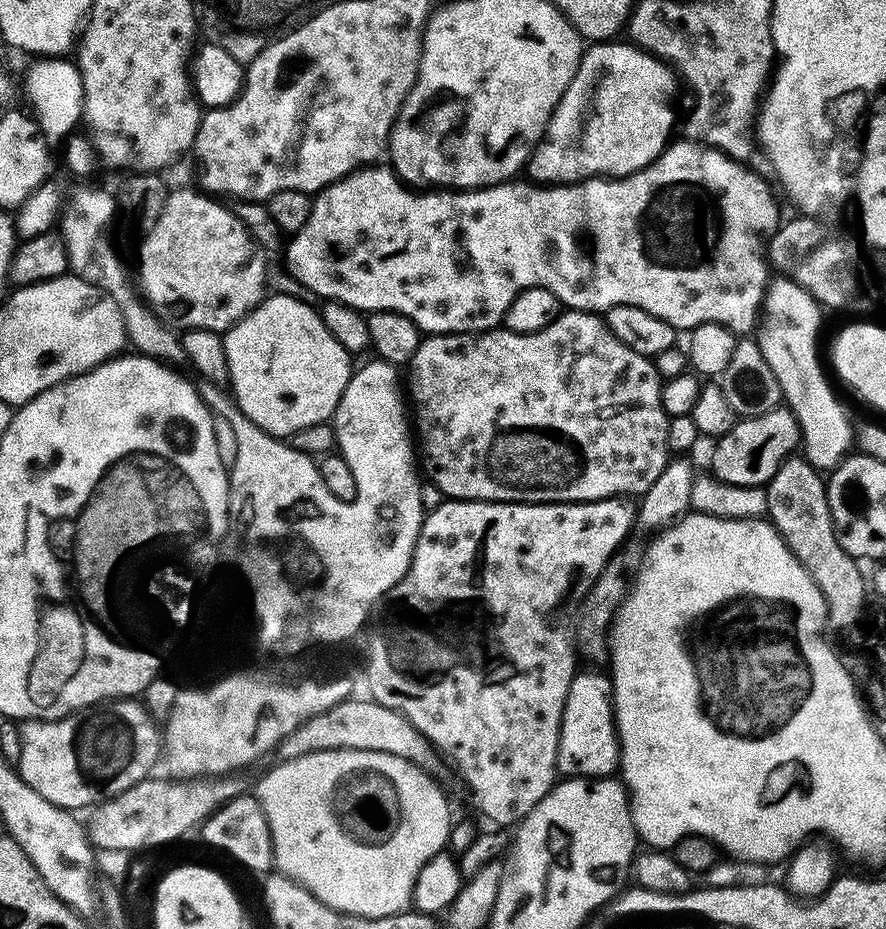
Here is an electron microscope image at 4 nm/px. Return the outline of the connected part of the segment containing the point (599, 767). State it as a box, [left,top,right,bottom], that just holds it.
[556,671,620,777]

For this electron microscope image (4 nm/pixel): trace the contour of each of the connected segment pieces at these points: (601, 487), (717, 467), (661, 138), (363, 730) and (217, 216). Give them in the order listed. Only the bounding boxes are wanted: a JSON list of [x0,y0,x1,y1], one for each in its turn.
[[406,310,670,504],[711,406,801,488],[526,42,678,184],[271,698,442,774],[138,188,268,334]]

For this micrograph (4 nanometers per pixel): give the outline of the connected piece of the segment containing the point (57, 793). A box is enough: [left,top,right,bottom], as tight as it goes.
[18,698,162,810]

